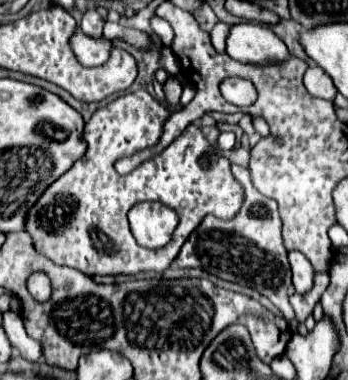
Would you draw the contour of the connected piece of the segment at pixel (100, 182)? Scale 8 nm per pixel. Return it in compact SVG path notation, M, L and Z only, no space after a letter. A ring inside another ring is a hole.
M133 91L117 97L111 101L109 107L101 107L93 113L91 121L85 125L85 141L89 143L89 151L85 159L79 159L61 179L57 179L45 195L37 201L33 211L29 211L29 223L27 223L27 233L33 237L33 243L39 253L49 257L55 265L65 265L73 267L89 277L93 275L135 275L141 271L165 271L173 259L179 255L183 243L191 235L193 229L203 221L205 215L215 213L219 219L233 219L233 215L241 207L241 185L231 177L231 163L225 155L213 153L211 143L205 139L201 129L195 125L189 125L181 135L167 147L163 149L157 157L143 161L136 169L128 175L117 175L113 169L113 163L129 153L135 153L147 145L155 145L155 141L161 137L161 129L165 119L169 117L169 111L153 101L153 97L145 91ZM209 153L209 163L207 167L201 165L201 157ZM139 201L161 201L169 207L173 207L179 213L179 225L173 233L173 243L167 243L161 249L147 249L141 247L137 249L137 241L129 229L127 221L127 211L139 203Z

